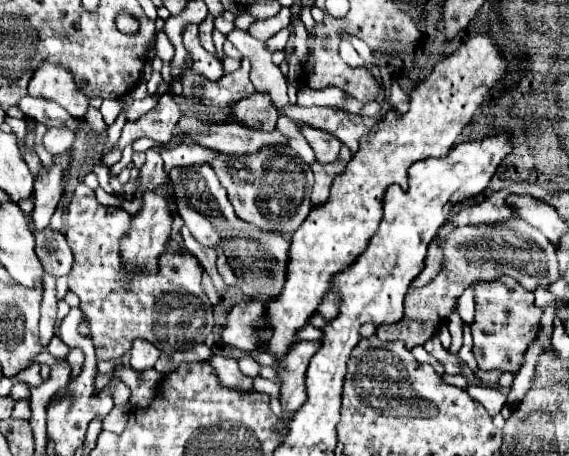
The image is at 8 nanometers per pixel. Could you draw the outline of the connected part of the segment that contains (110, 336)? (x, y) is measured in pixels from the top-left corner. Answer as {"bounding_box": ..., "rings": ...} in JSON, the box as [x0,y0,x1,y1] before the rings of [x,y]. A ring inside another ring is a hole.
{"bounding_box":[66,185,212,361],"rings":[[[80,185],[74,191],[68,205],[66,239],[74,253],[68,285],[70,291],[80,297],[80,309],[88,319],[98,361],[118,359],[126,349],[130,349],[136,337],[154,343],[160,351],[186,351],[192,347],[192,337],[196,333],[192,325],[198,325],[198,313],[212,315],[212,305],[202,291],[202,267],[188,251],[182,249],[176,253],[166,241],[166,251],[162,253],[162,259],[158,259],[156,273],[126,269],[120,259],[118,245],[126,231],[130,231],[130,223],[132,215],[122,207],[98,203],[94,191],[86,185]],[[164,309],[186,309],[186,317],[180,323],[152,323]]]}

